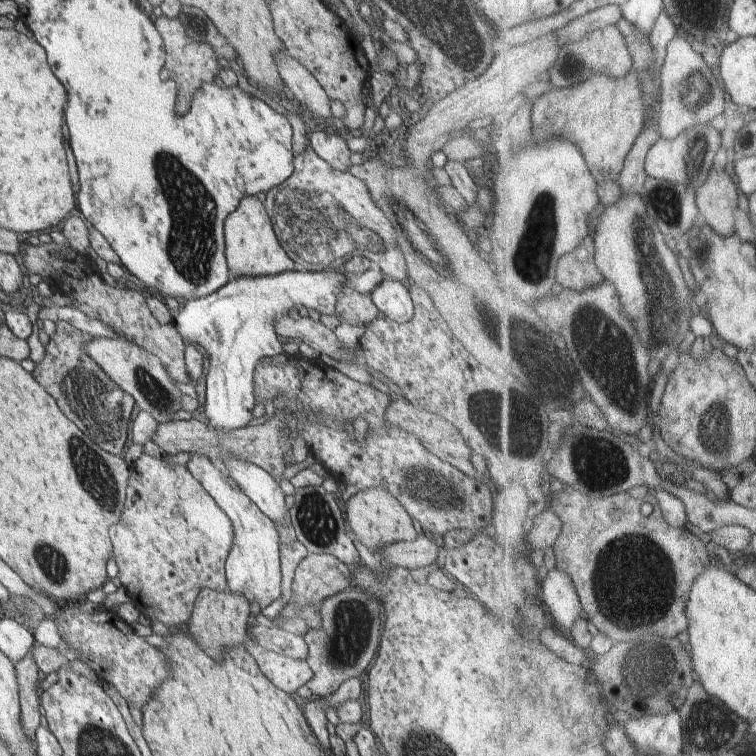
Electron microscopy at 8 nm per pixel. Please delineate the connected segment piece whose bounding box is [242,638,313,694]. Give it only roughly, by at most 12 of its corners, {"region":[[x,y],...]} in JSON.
{"region":[[242,646],[270,682],[296,692],[313,677],[305,660],[266,650]]}

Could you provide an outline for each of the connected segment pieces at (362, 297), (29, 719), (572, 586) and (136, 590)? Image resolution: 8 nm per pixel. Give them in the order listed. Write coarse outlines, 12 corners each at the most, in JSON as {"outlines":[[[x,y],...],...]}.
{"outlines":[[[349,290],[337,298],[334,315],[357,327],[378,311],[369,294]],[[31,652],[15,663],[21,725],[35,744],[41,725],[38,671]],[[556,566],[542,601],[557,623],[572,630],[585,616],[575,578]],[[143,454],[109,537],[136,608],[174,629],[227,589],[228,515]]]}

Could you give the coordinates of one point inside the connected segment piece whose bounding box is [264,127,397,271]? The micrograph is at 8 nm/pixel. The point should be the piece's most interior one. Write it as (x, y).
(306, 210)

